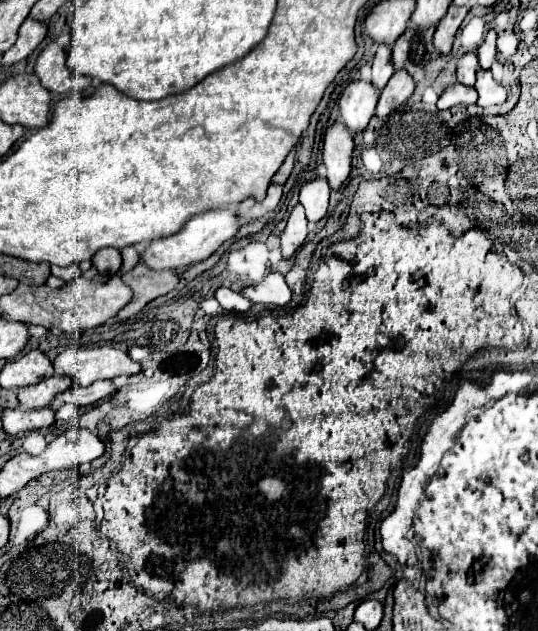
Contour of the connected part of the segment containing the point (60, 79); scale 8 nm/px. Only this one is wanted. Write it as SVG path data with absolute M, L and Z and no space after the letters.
M56 41L48 43L44 51L38 55L34 71L46 89L60 95L84 91L92 85L92 79L80 77L78 73L66 67L66 51Z

